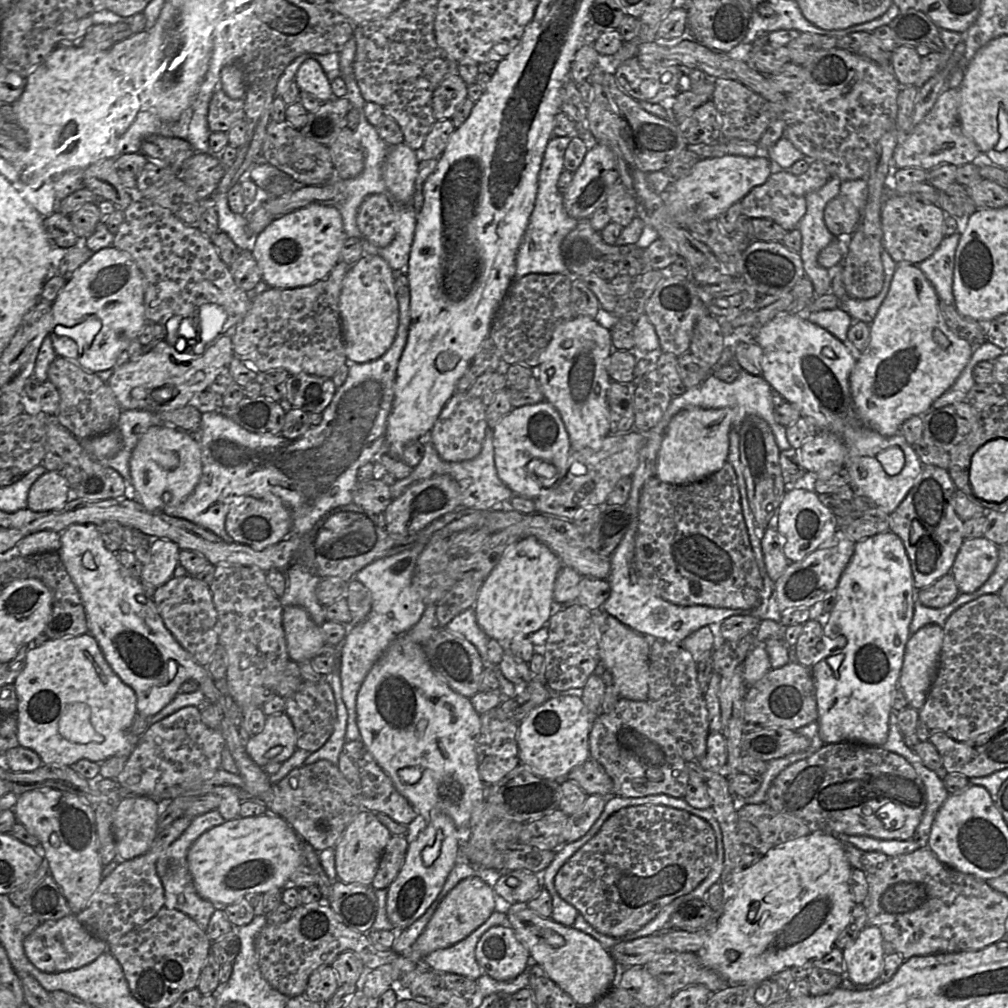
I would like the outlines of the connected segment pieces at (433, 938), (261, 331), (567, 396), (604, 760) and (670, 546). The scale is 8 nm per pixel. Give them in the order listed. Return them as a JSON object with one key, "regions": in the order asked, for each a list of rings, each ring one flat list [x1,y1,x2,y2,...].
{"regions":[[[468,877,462,880,442,900,426,928,410,949,400,954,394,962,372,969,361,990,372,1003,390,989,395,981,400,981,405,974,413,971,425,956,435,950,451,947,467,938,488,920,495,911,496,905,496,892,480,877]],[[340,260,324,279,312,285,293,289,270,287,252,298,248,312,233,330,233,354,248,363,256,372,285,369,291,375,306,373,332,378,343,364,349,362,345,352,339,312,343,281,349,270,350,266]],[[574,316,559,324,538,365,545,400,559,412,568,432,572,451,601,447,610,433,607,392,611,383,608,364,613,351,611,332,594,318]],[[621,698,609,713,598,715,590,736,590,758,596,760,613,782,618,797,666,794,683,798,688,785,687,761,679,753,677,739,657,720,647,700]],[[726,462,717,472,696,482,673,485,650,477,638,504,636,566,640,574,664,600,679,605,752,609,760,604,763,579,758,569,745,525,737,477]]]}

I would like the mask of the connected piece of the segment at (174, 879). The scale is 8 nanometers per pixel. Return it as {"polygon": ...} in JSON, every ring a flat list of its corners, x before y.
{"polygon":[[217,809,196,816,191,820,189,826,183,831,183,833,162,852,156,862,156,872,164,888,164,907,183,912,193,919,205,932,211,915,216,910,216,907,220,906,216,906,211,901,202,898,197,893,188,869,187,853,190,846,201,834,214,826,224,823,225,821,226,820,220,815]]}

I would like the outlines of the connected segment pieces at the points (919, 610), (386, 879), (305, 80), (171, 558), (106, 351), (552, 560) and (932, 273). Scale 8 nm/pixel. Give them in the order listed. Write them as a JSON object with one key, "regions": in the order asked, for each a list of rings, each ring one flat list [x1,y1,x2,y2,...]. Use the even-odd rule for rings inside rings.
{"regions":[[[976,591,973,593,960,592,959,596,952,603,943,608,935,609,921,604,917,599,917,594,915,594,914,612,909,626,910,635,927,624,937,624,943,627,947,618,957,608,974,599,976,599]],[[391,835,371,884,375,890,388,889,403,867,408,847,409,841,405,835]],[[307,58,301,63,295,74,294,82,299,90,314,95,321,103,334,97,327,75,313,58]],[[156,539,151,544,150,562,143,566,140,579,154,587,165,584,173,577,175,568,179,565,180,548,172,541]],[[114,246,92,252,51,302,52,323,48,337,57,356,90,372,115,368,119,355,127,350,130,342,137,339,147,323,144,307,144,278,134,259]],[[534,536,512,545,484,580,474,605,477,623,486,635,497,641,511,641,545,626,551,617,555,582,562,568,558,556]],[[958,232,945,236,931,256,915,264,933,285,940,301,949,305,954,305,953,271,959,239]]]}

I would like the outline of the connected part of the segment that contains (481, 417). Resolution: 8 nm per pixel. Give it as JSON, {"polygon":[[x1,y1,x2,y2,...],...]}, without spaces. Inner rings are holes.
{"polygon":[[456,392,439,414,429,437,439,456,448,462,461,462,476,458,482,450,488,430,486,406,480,398,467,392]]}

